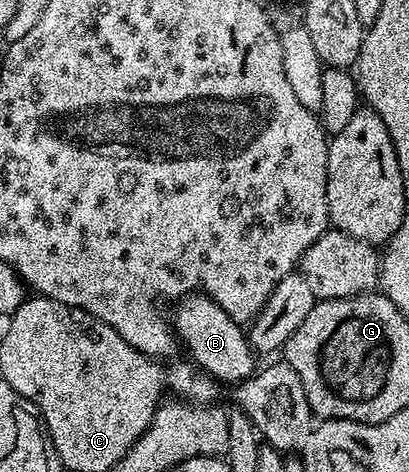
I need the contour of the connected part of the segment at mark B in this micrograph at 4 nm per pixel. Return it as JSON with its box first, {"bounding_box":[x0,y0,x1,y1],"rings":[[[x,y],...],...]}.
{"bounding_box":[170,293,257,385],"rings":[[[193,293],[175,300],[176,307],[170,314],[170,327],[177,340],[188,350],[187,358],[200,370],[211,375],[224,385],[235,385],[254,374],[257,370],[257,352],[248,342],[245,328],[236,323],[222,305],[218,305],[209,295]]]}

